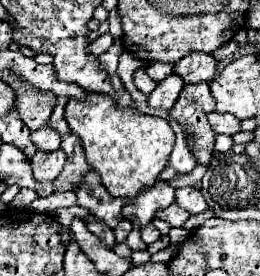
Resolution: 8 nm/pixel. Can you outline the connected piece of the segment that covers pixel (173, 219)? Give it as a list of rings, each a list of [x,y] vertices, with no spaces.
[[[170,204],[168,208],[160,208],[160,210],[156,212],[156,216],[158,216],[160,220],[168,222],[170,226],[182,226],[182,224],[190,218],[190,212],[184,210],[184,208],[180,208],[178,204]]]

